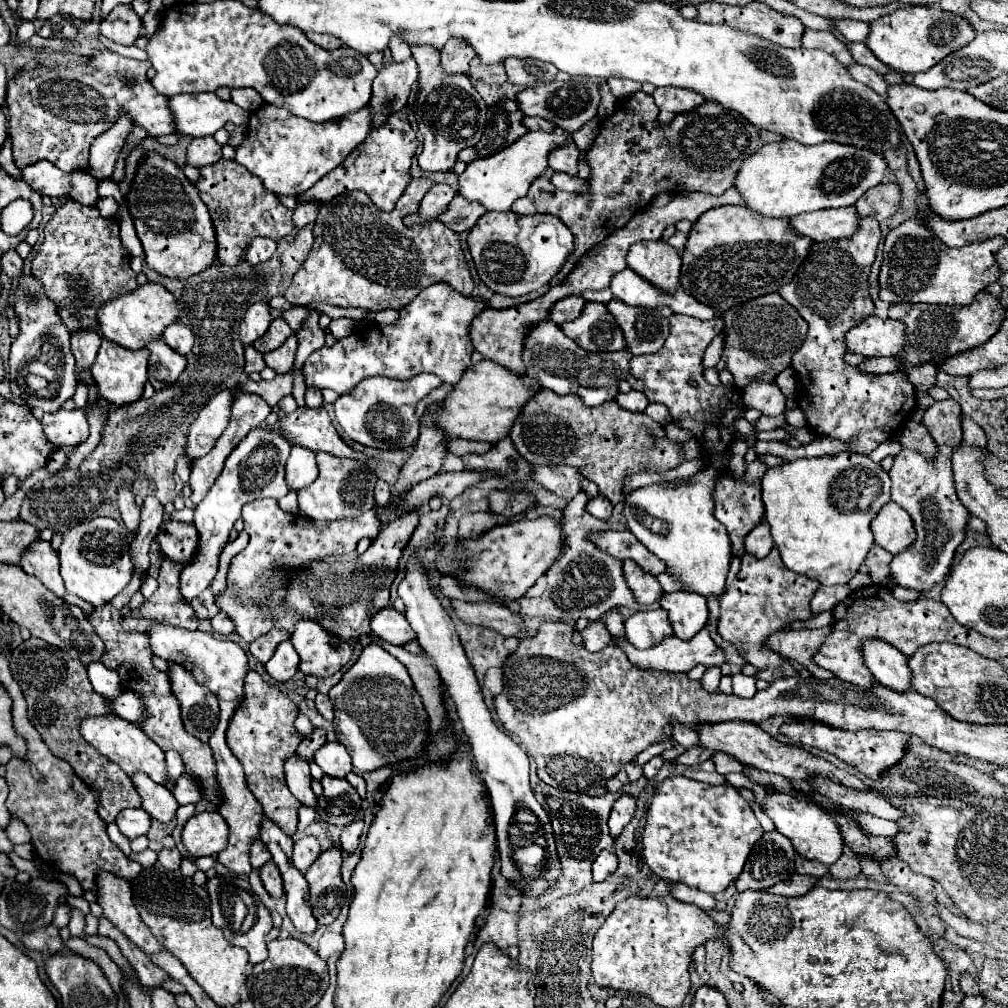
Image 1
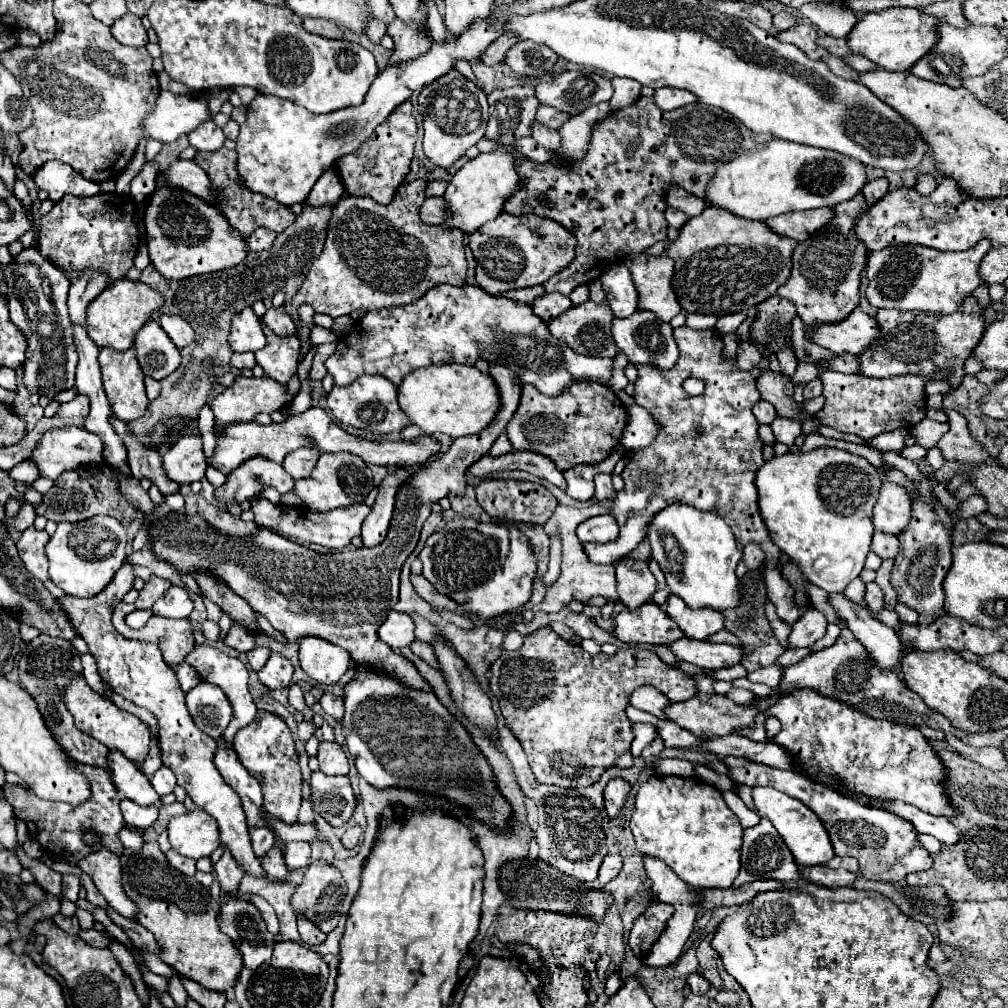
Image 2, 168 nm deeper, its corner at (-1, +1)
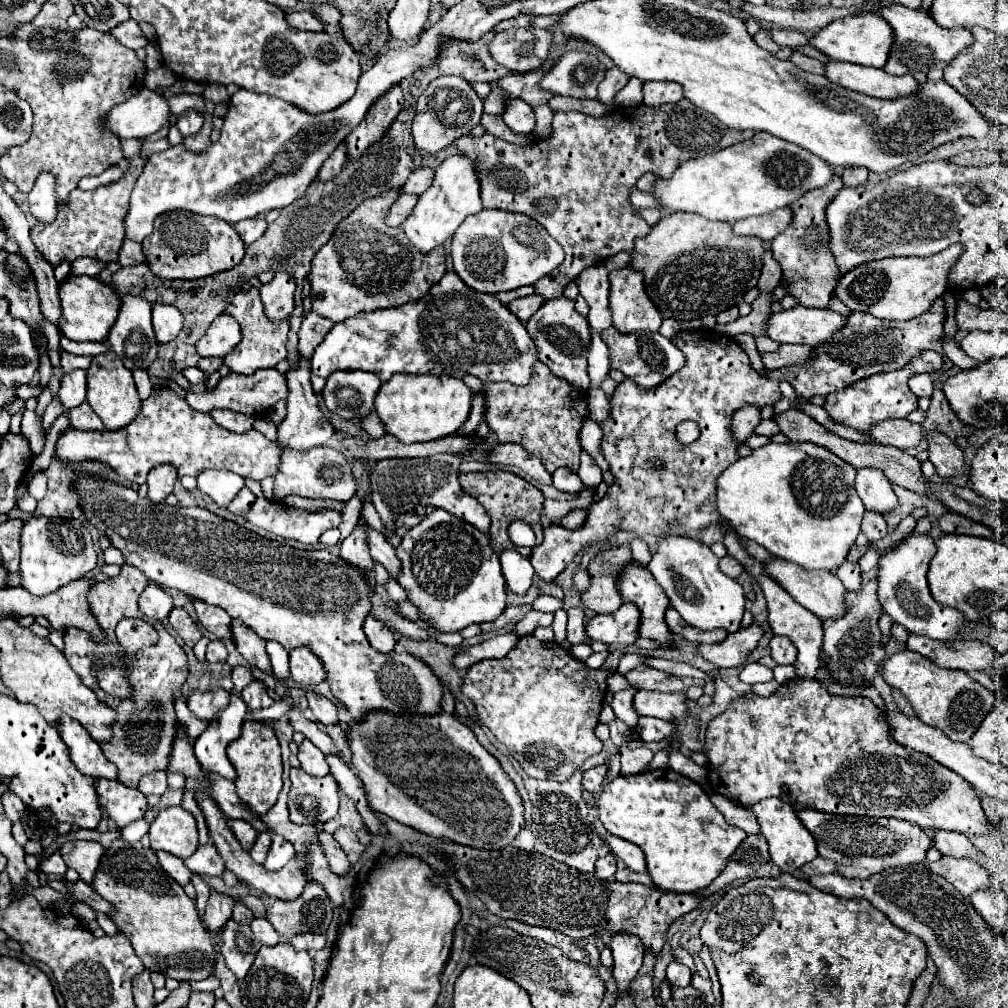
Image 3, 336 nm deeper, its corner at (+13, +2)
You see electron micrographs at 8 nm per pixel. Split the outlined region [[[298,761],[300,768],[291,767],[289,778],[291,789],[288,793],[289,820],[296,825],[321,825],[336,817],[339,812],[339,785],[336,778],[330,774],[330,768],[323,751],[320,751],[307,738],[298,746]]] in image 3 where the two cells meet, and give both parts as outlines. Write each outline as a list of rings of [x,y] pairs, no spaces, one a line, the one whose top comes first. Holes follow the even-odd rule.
[[[307,738],[298,746],[297,756],[298,761],[300,761],[300,768],[306,771],[308,775],[322,777],[330,774],[325,754]]]
[[[291,767],[289,778],[291,789],[288,793],[289,820],[296,825],[321,825],[336,817],[339,812],[339,785],[332,774],[322,777],[308,775],[301,768]]]

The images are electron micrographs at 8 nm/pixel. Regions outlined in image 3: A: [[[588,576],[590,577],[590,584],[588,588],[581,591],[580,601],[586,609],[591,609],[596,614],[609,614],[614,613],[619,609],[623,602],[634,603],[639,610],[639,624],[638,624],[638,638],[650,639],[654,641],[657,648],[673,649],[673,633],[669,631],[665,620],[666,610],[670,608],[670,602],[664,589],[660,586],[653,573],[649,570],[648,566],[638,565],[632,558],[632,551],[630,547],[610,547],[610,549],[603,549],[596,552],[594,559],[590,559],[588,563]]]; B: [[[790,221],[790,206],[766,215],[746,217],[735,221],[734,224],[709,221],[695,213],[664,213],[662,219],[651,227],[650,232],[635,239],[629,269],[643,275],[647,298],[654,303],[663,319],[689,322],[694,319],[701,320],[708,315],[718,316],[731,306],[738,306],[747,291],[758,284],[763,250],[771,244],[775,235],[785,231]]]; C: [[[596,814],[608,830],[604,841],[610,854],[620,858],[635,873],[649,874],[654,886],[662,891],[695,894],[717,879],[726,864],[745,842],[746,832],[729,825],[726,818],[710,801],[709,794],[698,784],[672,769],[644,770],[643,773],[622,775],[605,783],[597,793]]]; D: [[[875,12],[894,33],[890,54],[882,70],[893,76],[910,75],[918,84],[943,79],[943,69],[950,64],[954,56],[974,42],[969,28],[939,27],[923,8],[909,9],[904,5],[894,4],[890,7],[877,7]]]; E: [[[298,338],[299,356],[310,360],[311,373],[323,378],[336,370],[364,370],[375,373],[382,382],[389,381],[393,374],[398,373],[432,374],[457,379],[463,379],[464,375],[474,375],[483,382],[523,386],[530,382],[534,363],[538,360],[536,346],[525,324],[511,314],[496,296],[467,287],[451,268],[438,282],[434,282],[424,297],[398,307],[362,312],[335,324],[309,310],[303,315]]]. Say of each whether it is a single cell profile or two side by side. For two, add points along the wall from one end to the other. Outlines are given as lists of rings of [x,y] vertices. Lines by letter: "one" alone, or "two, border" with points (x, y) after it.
A: two, border (632, 560), (618, 573), (617, 577), (617, 588), (622, 602)
B: two, border (731, 224), (730, 229), (735, 234), (757, 237), (767, 245)
C: two, border (609, 834), (625, 838), (633, 842), (641, 850), (647, 873)
D: one
E: two, border (334, 324), (315, 348), (310, 359)

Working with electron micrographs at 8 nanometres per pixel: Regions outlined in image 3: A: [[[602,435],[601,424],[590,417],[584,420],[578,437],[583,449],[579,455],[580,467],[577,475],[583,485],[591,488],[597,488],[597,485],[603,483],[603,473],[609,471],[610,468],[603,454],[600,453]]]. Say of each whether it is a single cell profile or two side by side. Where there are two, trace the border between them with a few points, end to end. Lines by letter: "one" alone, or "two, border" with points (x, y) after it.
A: two, border (583, 449), (593, 460), (603, 472)

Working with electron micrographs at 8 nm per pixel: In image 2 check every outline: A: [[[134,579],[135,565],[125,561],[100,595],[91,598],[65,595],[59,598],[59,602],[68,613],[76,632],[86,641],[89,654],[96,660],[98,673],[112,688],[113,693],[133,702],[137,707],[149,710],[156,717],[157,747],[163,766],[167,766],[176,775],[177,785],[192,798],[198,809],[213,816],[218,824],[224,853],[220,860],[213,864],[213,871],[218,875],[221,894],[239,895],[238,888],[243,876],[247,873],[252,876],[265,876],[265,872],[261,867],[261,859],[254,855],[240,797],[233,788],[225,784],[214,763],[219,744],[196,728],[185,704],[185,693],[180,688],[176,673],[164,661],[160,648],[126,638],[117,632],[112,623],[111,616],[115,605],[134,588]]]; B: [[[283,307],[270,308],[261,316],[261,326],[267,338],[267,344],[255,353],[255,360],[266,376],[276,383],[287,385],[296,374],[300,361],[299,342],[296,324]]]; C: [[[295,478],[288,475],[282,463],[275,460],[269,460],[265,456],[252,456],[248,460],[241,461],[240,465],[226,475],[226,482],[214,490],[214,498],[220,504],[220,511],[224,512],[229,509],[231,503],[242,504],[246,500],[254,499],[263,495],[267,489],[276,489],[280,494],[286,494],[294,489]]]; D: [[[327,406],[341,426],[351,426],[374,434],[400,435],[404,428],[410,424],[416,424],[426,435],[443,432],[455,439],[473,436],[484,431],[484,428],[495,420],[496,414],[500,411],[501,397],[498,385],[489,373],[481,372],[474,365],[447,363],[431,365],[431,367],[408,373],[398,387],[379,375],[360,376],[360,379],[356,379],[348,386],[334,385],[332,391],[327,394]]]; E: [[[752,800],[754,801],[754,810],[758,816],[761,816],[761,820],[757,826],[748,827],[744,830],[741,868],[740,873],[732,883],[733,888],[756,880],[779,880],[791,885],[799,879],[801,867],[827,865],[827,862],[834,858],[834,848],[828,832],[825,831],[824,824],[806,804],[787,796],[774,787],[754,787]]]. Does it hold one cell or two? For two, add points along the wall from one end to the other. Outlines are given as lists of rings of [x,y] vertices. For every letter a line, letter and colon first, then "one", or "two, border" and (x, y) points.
A: two, border (224, 847), (228, 848), (241, 867), (247, 872)
B: two, border (262, 321), (277, 335), (295, 335)
C: one
D: two, border (397, 387), (398, 405), (411, 423)
E: two, border (761, 818), (765, 817), (770, 822), (800, 867)

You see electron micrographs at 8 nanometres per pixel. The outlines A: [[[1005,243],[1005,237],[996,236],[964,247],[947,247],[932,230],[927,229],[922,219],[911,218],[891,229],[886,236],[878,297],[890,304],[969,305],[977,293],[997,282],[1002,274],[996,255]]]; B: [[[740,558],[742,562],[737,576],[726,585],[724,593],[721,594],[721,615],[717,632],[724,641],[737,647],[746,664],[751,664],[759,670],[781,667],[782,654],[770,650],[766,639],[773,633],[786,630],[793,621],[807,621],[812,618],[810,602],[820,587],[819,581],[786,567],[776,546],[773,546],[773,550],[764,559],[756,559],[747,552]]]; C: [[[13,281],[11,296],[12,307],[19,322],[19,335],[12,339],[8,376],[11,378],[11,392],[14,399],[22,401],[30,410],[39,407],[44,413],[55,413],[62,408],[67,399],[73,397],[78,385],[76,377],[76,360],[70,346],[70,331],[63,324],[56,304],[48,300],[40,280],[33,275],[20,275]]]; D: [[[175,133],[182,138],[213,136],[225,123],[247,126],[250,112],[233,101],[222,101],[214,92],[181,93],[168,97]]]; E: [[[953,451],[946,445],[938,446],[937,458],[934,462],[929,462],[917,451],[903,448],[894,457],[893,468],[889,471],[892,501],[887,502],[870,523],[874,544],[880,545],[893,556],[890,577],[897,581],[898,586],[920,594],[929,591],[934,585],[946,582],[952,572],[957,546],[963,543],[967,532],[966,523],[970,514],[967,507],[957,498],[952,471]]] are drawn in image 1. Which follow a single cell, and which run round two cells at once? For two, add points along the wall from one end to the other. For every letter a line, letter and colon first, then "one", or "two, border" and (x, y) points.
A: one
B: one
C: one
D: one
E: two, border (892, 500), (909, 515), (915, 533), (915, 538), (910, 546), (893, 556)

